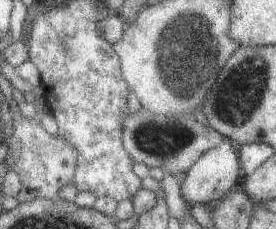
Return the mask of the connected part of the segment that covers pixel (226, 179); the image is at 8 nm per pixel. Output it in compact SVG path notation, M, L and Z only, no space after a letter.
M224 139L217 147L206 151L185 173L179 182L183 199L191 206L206 205L225 197L231 190L237 188L239 179L240 157L235 153L232 141Z

